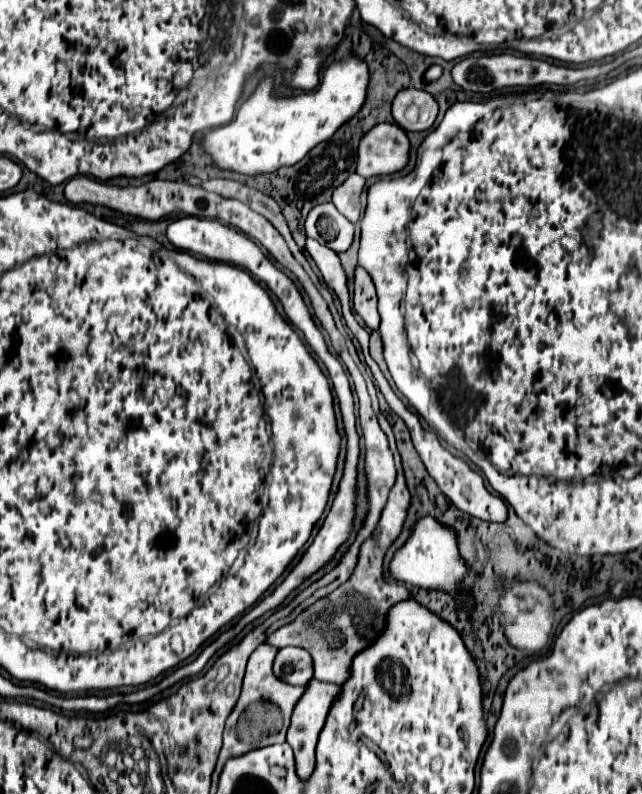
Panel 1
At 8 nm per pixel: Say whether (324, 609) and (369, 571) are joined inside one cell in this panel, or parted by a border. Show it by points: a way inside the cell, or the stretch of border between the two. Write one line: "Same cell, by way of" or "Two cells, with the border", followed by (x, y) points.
Same cell, by way of (356, 601)

